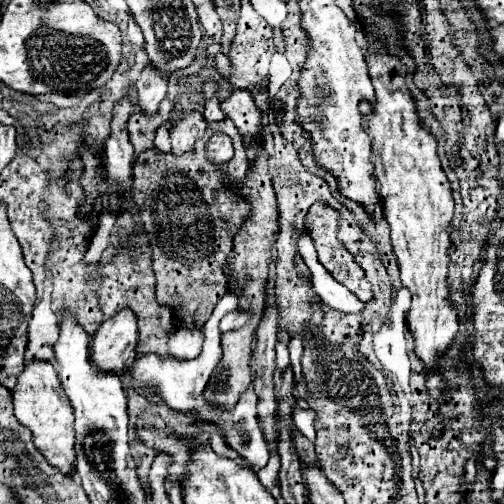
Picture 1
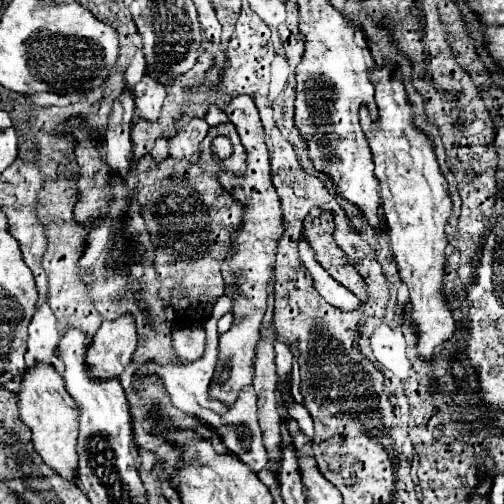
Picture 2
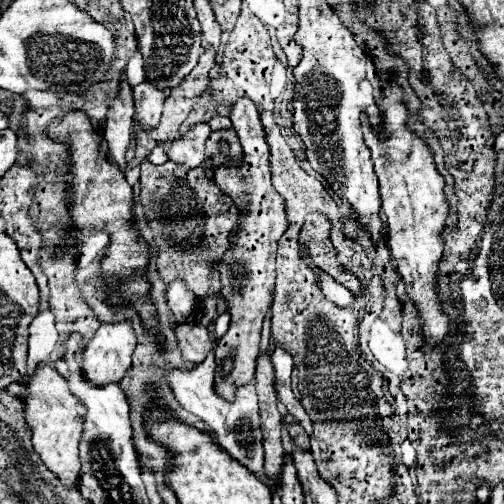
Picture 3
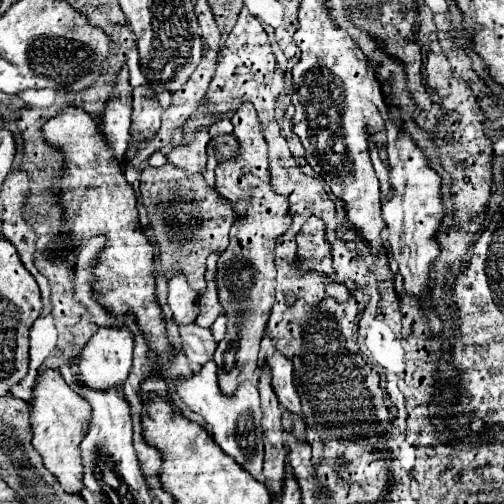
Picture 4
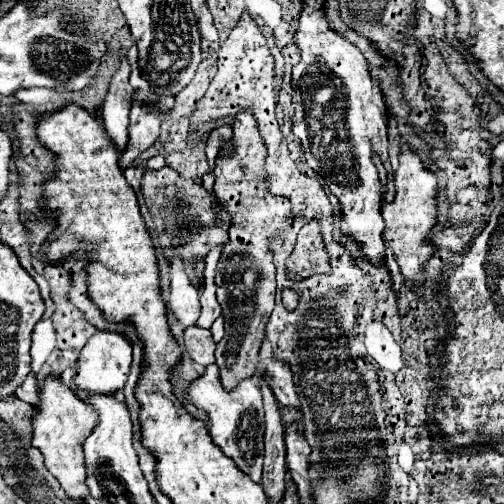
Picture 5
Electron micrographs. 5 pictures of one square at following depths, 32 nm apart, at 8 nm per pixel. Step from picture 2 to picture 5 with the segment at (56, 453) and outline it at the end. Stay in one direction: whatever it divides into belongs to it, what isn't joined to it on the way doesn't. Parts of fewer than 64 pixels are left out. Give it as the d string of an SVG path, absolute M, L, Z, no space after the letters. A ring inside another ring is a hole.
M48 376L40 386L40 406L36 408L36 418L32 420L34 436L32 446L38 448L46 460L46 468L58 478L62 490L78 502L84 502L90 494L88 486L84 484L86 474L86 460L84 460L84 440L96 428L96 412L90 404L82 402L64 382L56 376Z

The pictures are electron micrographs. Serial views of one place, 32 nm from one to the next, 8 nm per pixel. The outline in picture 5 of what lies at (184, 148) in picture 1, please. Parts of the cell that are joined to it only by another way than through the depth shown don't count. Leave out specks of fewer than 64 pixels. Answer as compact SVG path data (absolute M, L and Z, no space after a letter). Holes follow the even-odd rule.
M198 140L186 152L172 152L166 156L166 164L170 168L174 168L186 180L202 178L204 174L210 172L208 162L206 162L206 154L204 154L204 146L206 146L206 140Z

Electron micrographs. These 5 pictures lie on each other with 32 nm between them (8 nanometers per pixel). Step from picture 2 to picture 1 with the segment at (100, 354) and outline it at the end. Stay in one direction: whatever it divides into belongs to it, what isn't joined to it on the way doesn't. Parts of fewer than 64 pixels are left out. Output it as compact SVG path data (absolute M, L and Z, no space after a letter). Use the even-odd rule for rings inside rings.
M122 310L114 318L100 324L94 342L90 346L90 360L100 372L120 374L134 356L138 344L136 316L132 310Z

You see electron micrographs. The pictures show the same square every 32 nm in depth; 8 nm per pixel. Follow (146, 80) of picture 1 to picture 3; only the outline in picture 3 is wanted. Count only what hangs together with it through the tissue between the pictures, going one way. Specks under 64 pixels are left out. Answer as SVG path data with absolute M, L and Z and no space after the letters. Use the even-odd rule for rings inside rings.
M150 82L134 86L134 124L142 128L156 128L162 114L164 92Z

